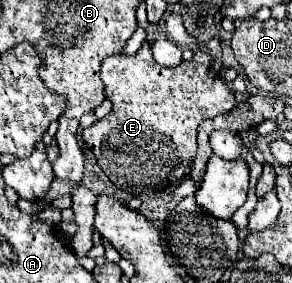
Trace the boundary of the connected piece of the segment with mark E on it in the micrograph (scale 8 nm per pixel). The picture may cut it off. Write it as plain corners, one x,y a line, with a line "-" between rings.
148,42
134,56
116,54
102,62
106,98
114,110
86,128
82,138
114,186
130,194
160,192
190,174
198,148
196,128
206,118
226,114
236,106
234,90
222,78
212,76
210,68
212,56
202,50
176,68
164,68
154,62

